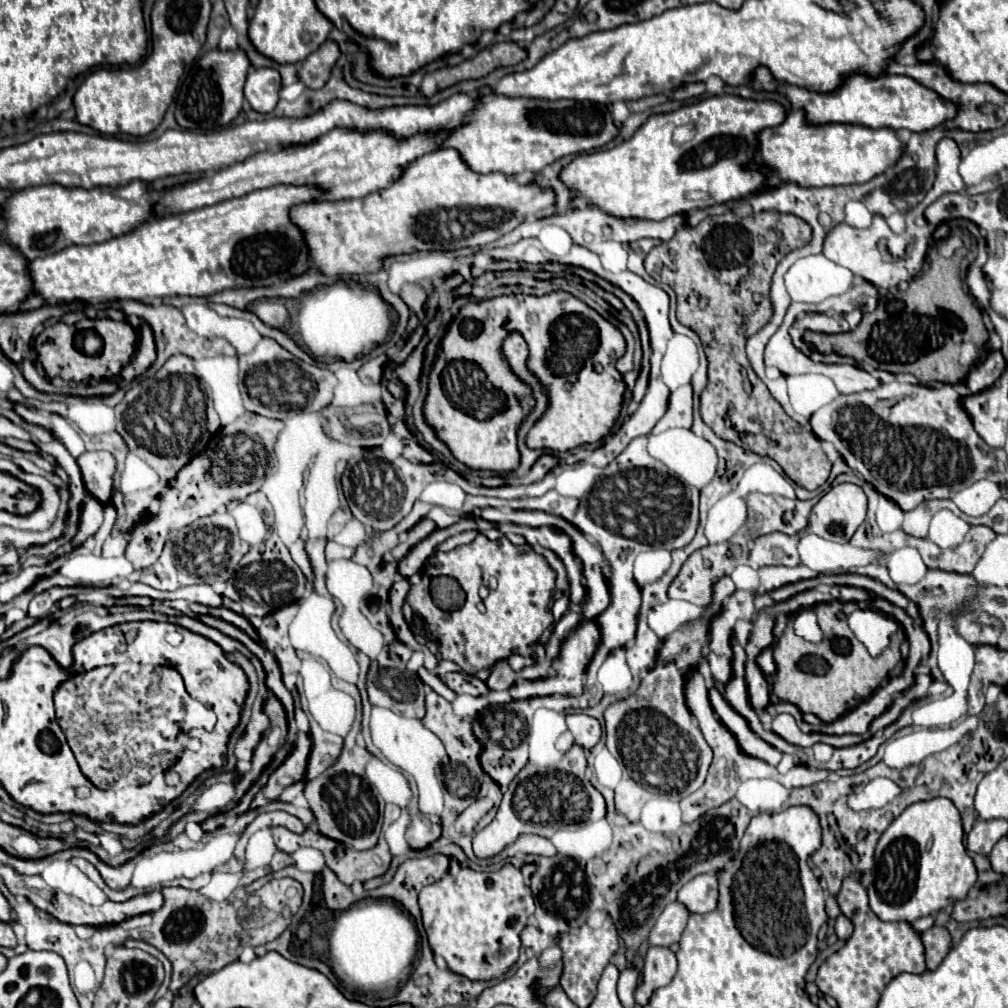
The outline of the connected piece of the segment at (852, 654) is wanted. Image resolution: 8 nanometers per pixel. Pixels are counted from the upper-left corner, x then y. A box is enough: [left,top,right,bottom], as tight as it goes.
[772,602,904,722]

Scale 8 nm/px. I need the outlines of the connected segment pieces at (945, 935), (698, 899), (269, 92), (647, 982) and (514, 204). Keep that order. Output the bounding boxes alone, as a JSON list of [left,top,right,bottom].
[[922,926,952,970],[676,874,718,914],[244,68,282,112],[634,946,676,1006],[290,148,556,276]]

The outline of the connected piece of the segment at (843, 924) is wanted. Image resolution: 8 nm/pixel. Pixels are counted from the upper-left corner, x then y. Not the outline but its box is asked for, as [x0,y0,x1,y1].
[834,914,852,940]

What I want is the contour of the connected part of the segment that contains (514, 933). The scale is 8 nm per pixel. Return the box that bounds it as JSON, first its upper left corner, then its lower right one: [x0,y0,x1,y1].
[418,864,534,980]

